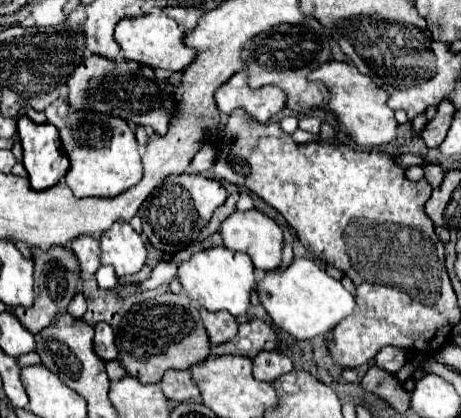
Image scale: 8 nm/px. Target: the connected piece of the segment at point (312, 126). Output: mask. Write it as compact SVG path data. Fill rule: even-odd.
M300 117L300 129L304 129L304 131L310 131L310 133L320 133L320 125L322 125L322 121L318 119L318 117Z

